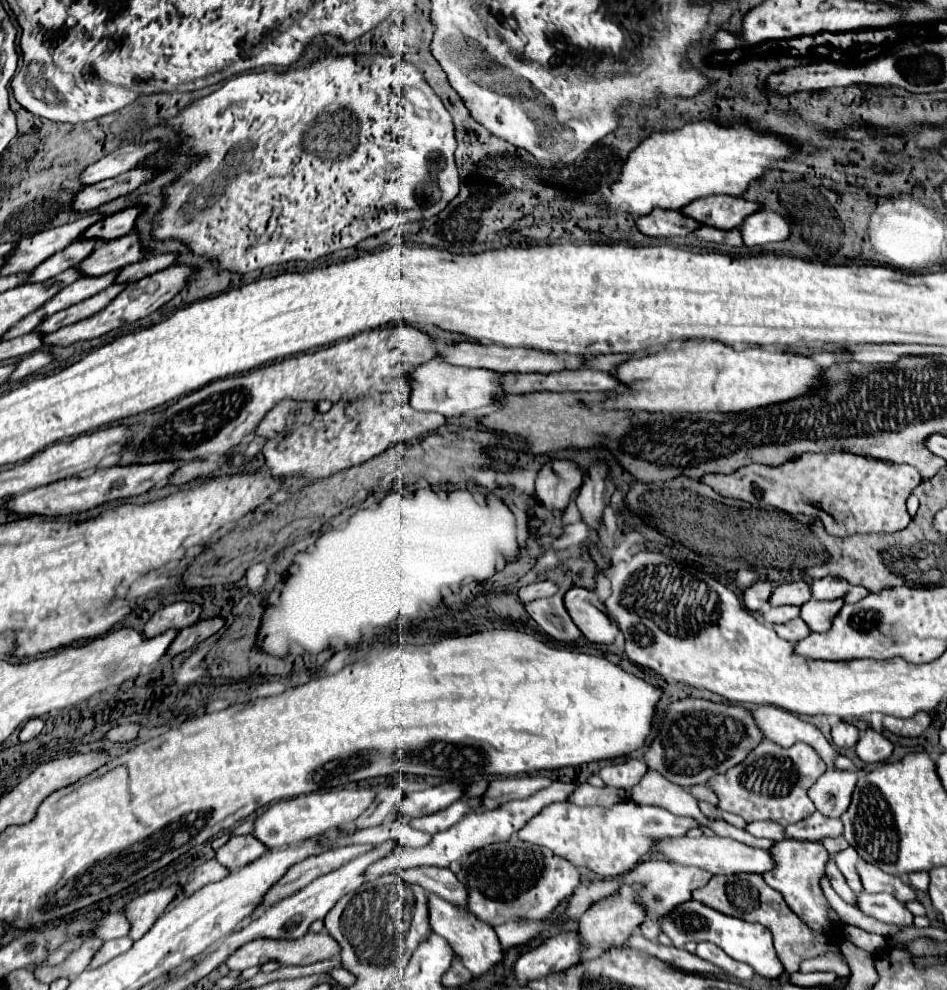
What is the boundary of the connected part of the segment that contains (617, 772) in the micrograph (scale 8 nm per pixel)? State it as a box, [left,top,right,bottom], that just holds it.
[599,759,649,791]

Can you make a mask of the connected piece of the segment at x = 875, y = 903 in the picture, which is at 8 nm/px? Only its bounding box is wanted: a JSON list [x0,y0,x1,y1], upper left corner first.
[857,893,913,925]

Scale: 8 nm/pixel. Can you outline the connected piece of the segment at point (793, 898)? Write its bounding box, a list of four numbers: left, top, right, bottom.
[763,839,841,935]

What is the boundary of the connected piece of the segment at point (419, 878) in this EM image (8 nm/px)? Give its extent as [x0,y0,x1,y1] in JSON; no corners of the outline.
[395,867,467,905]

